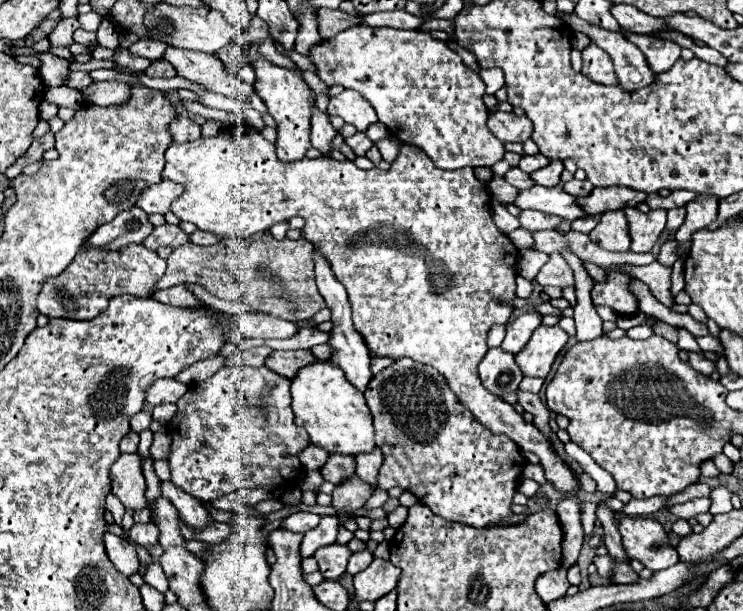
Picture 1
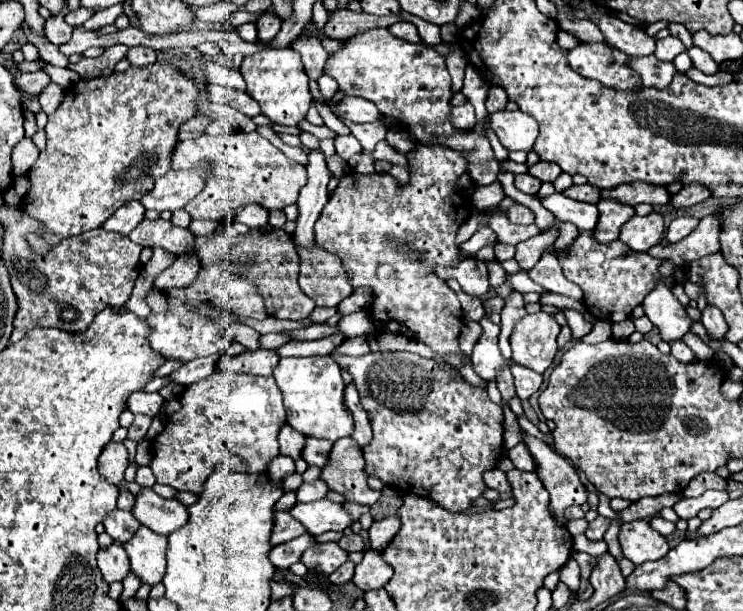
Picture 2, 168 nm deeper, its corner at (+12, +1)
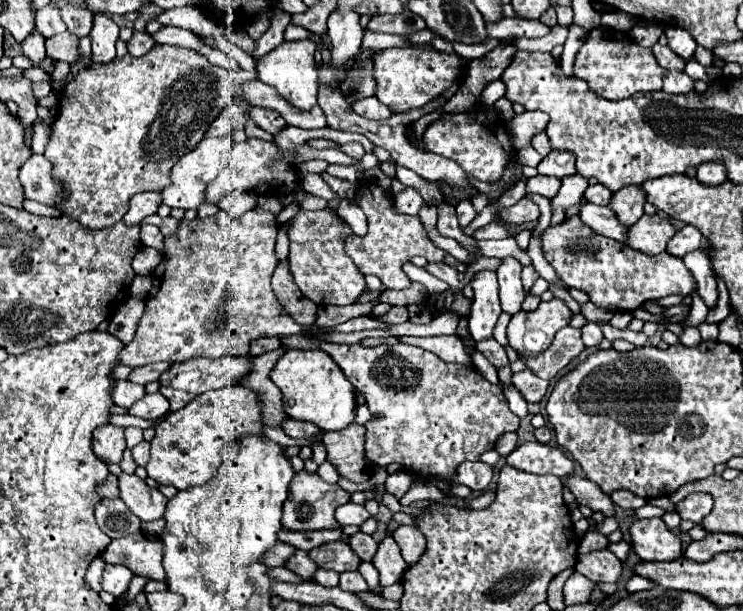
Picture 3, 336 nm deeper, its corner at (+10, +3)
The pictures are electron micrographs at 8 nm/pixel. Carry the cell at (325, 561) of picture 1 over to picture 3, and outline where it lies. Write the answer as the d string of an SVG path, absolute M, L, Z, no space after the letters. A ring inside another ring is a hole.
M344 541L324 543L320 547L310 549L308 555L310 555L310 559L314 559L314 563L320 569L330 569L330 571L336 571L336 573L356 571L358 563L360 563L360 557Z

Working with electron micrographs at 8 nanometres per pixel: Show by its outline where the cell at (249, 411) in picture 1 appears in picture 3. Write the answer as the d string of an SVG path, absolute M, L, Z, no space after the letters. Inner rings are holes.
M240 383L222 387L222 389L216 389L216 391L206 391L198 397L194 397L184 409L180 409L176 413L170 413L158 425L156 437L150 443L152 445L152 457L146 465L148 475L154 481L158 481L160 485L172 485L180 491L210 481L220 467L220 449L222 449L224 439L242 439L244 435L258 435L258 437L264 435L262 409L264 409L264 403L262 403L260 395L256 391L252 391L250 387L244 387Z

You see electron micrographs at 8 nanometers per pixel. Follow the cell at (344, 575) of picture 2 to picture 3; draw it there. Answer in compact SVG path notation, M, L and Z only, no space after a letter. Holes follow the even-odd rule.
M346 571L340 573L340 585L342 591L350 591L350 593L358 593L358 591L368 591L368 585L364 581L364 577L358 571Z

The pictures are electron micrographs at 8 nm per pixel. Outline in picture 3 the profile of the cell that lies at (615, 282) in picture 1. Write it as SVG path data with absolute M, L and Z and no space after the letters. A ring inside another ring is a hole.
M578 215L572 217L572 219L562 221L556 227L548 227L546 233L542 235L542 249L544 249L544 259L554 267L556 275L566 285L572 285L572 287L584 291L594 305L598 305L600 309L612 311L612 313L634 311L634 309L642 307L646 301L650 301L650 299L666 297L666 295L672 295L672 293L690 295L692 289L694 289L694 277L684 267L680 257L670 257L670 253L660 253L660 255L650 257L646 253L634 251L634 249L630 249L628 245L624 245L620 241L606 239L606 237L594 233L590 227L586 227L582 223L582 219Z

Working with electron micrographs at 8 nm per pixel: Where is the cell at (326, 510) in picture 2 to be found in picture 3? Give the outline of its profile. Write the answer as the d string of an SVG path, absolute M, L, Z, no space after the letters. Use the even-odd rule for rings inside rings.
M346 503L346 505L340 505L336 509L336 521L340 527L346 527L346 525L360 525L368 519L368 511L362 507L362 505L356 505L356 503Z

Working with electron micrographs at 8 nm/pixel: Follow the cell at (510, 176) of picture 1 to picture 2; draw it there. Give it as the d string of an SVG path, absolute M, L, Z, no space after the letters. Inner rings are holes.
M516 175L516 187L528 195L536 195L540 189L542 181L532 177L532 175Z

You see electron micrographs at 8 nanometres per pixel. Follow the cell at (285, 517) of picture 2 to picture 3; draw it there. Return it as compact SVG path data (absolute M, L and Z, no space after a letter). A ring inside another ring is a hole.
M298 471L290 483L290 493L284 505L284 517L282 525L288 531L316 531L316 529L334 529L338 527L334 519L336 507L348 503L350 493L346 493L340 485L324 483L316 473Z

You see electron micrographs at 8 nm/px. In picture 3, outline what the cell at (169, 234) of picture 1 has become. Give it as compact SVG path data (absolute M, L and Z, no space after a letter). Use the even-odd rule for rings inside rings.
M148 215L148 217L142 219L142 223L156 225L164 237L172 237L174 233L178 233L178 225L180 225L180 221L176 221L174 217L162 219L162 217L158 217L158 215Z

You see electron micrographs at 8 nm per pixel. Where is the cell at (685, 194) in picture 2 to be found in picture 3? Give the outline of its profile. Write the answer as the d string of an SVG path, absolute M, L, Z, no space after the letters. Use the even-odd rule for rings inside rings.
M700 165L696 179L702 181L702 185L720 185L720 181L726 181L726 169L724 165Z

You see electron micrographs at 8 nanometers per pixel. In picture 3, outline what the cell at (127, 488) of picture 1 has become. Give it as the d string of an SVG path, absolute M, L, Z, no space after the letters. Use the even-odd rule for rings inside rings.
M104 425L94 431L92 439L94 453L104 461L104 463L120 463L122 453L126 449L126 439L124 439L124 429L114 427L114 425Z

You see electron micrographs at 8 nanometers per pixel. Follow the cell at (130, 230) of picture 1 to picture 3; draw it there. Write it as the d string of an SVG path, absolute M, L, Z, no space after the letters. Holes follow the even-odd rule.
M150 191L150 193L138 193L130 199L130 207L124 215L124 223L130 225L138 225L146 215L154 215L158 211L158 205L162 203L160 193L158 191Z

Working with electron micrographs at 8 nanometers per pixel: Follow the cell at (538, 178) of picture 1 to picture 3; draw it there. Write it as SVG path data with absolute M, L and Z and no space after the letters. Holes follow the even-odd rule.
M552 151L550 155L546 155L540 165L538 165L538 173L540 175L550 175L550 177L566 177L566 175L574 175L574 155L566 153L566 151Z

